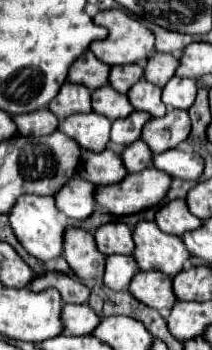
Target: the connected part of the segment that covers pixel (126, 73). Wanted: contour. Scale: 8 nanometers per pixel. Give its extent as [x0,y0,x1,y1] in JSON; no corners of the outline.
[108,62,142,92]

